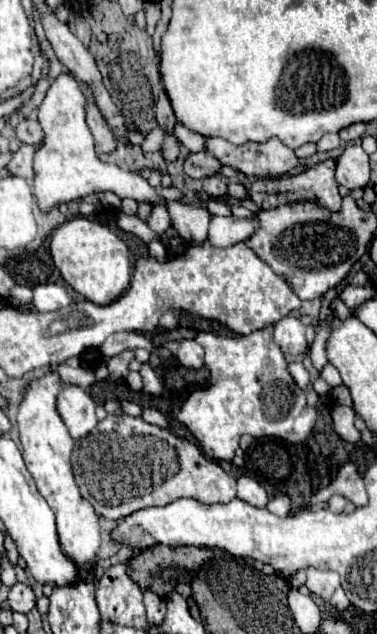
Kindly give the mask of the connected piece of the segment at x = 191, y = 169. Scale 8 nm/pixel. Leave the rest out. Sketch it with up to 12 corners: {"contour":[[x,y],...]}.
{"contour":[[205,152],[183,162],[191,178],[221,172],[221,162]]}

